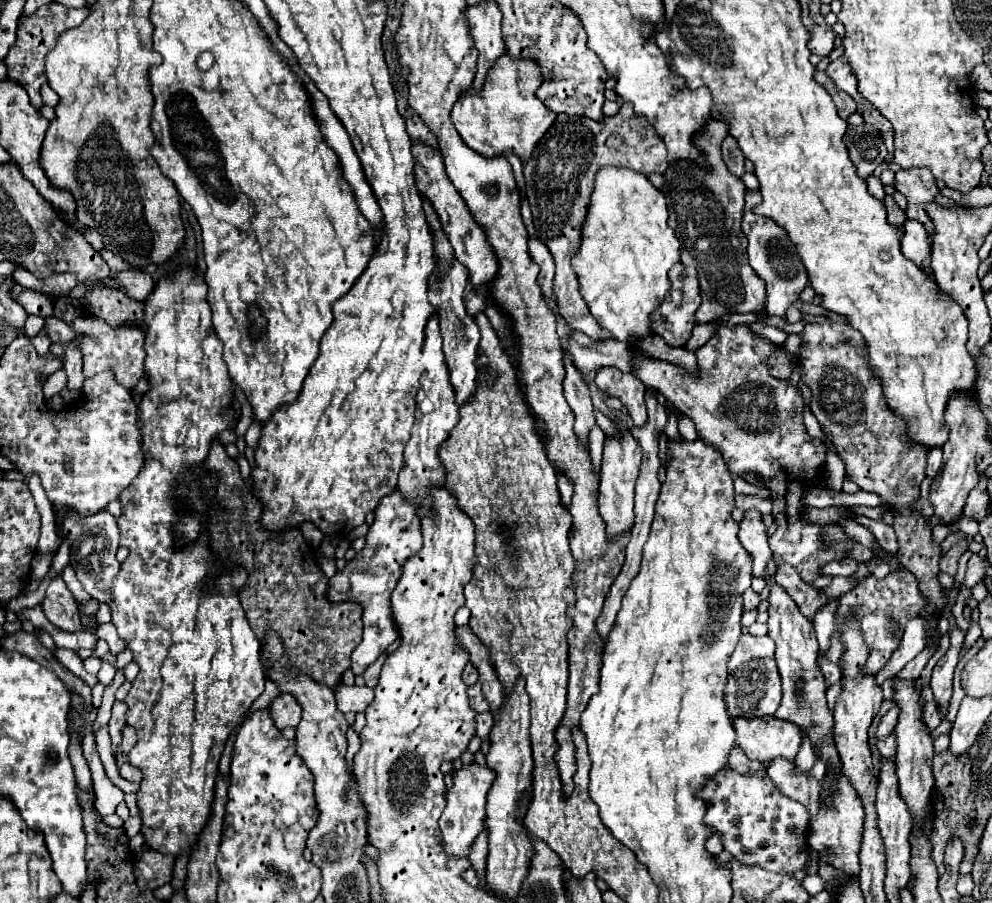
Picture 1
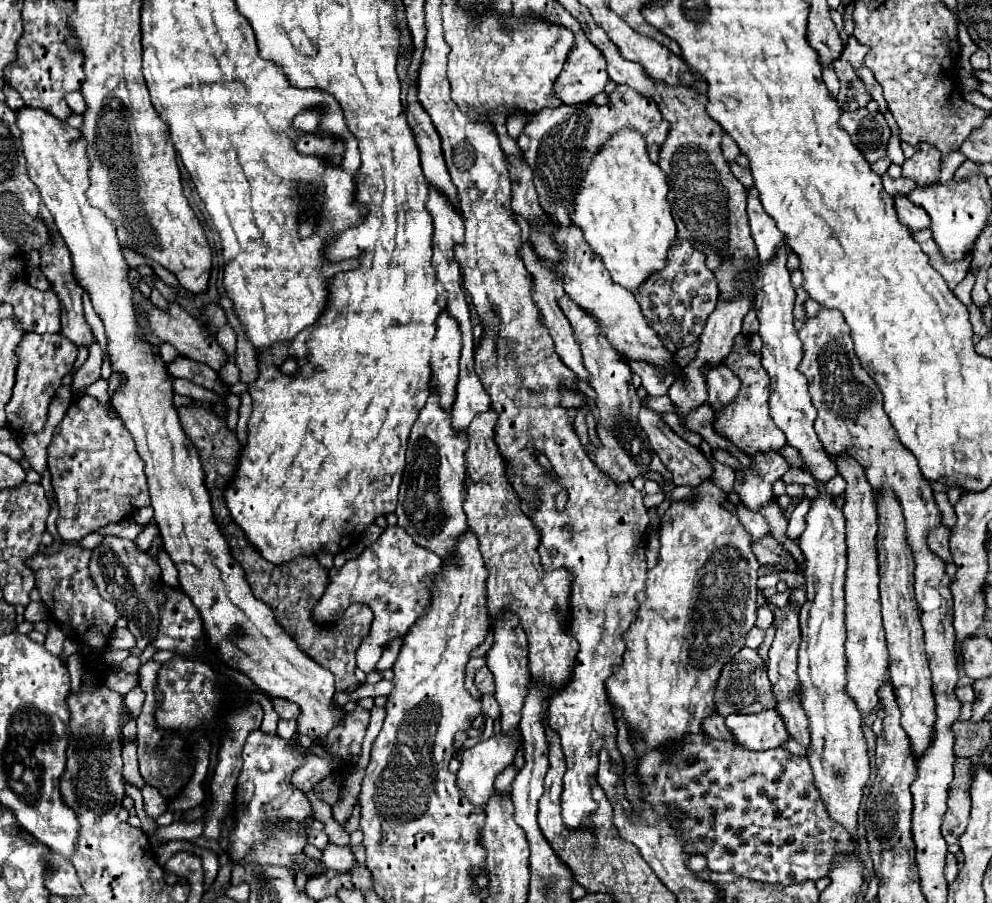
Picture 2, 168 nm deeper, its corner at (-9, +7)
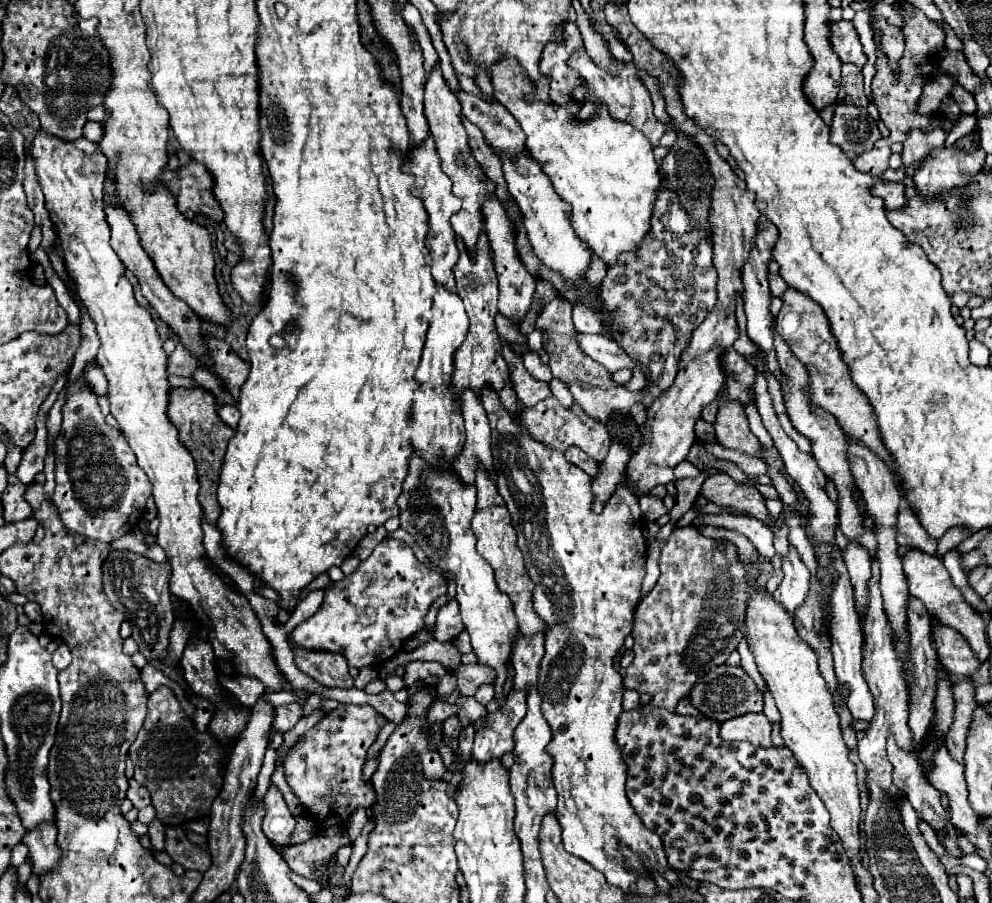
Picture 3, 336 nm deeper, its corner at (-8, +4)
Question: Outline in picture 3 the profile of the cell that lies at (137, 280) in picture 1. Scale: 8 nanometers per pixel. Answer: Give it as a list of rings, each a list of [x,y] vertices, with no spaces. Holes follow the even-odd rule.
[[[168,326],[168,334],[171,339],[176,342],[176,348],[170,356],[168,356],[168,374],[176,374],[176,376],[184,376],[184,378],[192,378],[194,372],[198,370],[198,360],[194,356],[190,356],[190,352],[186,352],[186,346],[182,344],[179,337]]]

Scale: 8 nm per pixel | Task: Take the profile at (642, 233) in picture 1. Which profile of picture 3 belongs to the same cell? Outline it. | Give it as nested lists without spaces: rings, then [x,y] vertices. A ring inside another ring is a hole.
[[[512,58],[494,66],[492,84],[494,98],[522,124],[526,148],[542,164],[556,192],[568,204],[576,234],[606,266],[618,264],[618,256],[624,252],[638,252],[642,240],[650,234],[650,214],[654,214],[660,188],[650,140],[634,126],[614,120],[604,108],[586,122],[574,122],[574,114],[580,110],[576,100],[558,108],[538,100],[524,100],[522,96],[534,88]]]

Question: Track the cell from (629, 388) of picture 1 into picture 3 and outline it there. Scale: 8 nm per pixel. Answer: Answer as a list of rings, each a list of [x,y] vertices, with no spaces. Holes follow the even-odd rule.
[[[716,472],[708,476],[700,488],[700,496],[716,504],[732,506],[736,512],[746,512],[770,528],[774,526],[774,522],[768,520],[764,496],[758,492],[758,488],[734,482],[734,478],[726,472]]]

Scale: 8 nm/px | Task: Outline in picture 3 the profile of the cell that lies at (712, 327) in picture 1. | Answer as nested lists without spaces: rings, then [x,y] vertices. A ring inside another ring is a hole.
[[[582,334],[582,336],[578,336],[578,340],[580,340],[580,348],[586,350],[586,354],[590,358],[604,364],[604,368],[608,372],[616,372],[622,368],[634,370],[636,366],[640,366],[646,380],[650,382],[650,374],[646,372],[646,368],[642,368],[642,364],[634,364],[634,360],[630,360],[630,356],[626,356],[626,350],[614,338],[602,336],[602,334]]]

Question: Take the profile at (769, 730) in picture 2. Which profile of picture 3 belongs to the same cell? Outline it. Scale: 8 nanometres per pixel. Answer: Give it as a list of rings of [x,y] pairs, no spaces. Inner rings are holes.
[[[764,712],[726,720],[722,722],[720,732],[724,740],[744,740],[744,742],[754,744],[756,748],[772,748],[770,720],[764,716]]]

